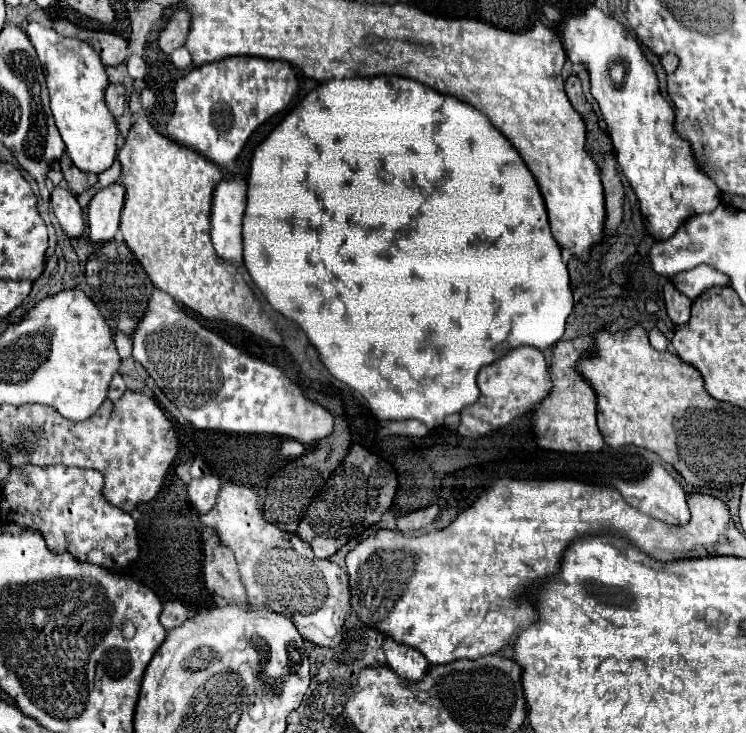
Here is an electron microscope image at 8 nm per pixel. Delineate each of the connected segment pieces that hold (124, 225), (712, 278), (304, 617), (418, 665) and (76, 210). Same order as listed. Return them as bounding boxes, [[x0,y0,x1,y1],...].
[[118,116,282,346],[674,264,730,300],[200,482,350,648],[384,638,428,680],[50,188,86,240]]

